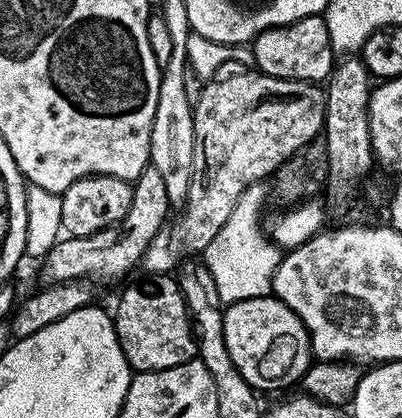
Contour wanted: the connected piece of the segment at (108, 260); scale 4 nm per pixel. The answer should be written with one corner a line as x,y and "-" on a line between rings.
152,166
142,169
142,173
132,183
132,204
122,217
113,227
102,229
90,237
64,237
61,238
48,252
43,256
44,275
49,284
69,283
72,279
81,281
93,281
92,279
120,279
127,271
132,271
135,267
141,266
146,249
150,241
160,232
161,227
169,222
168,210
173,206
170,197
166,197
166,184
164,178
158,173
158,169

